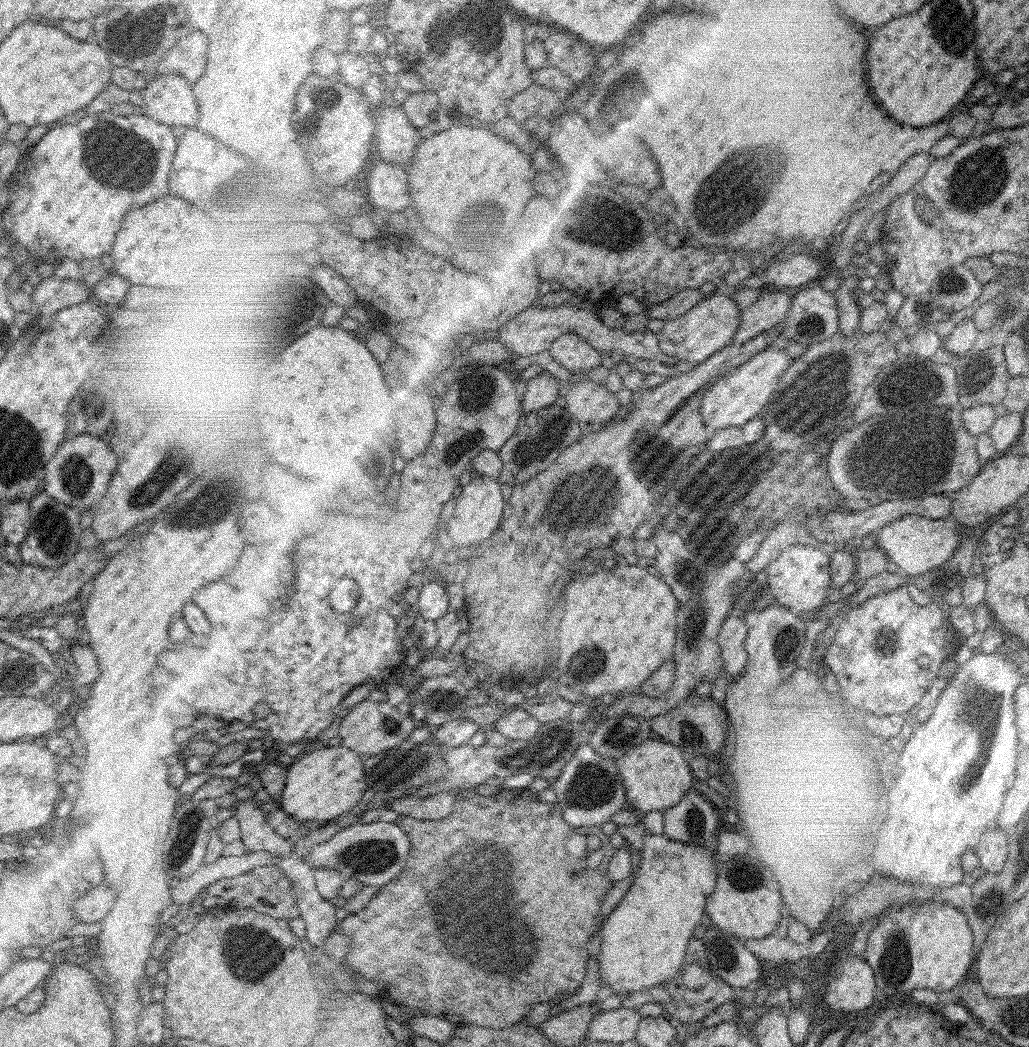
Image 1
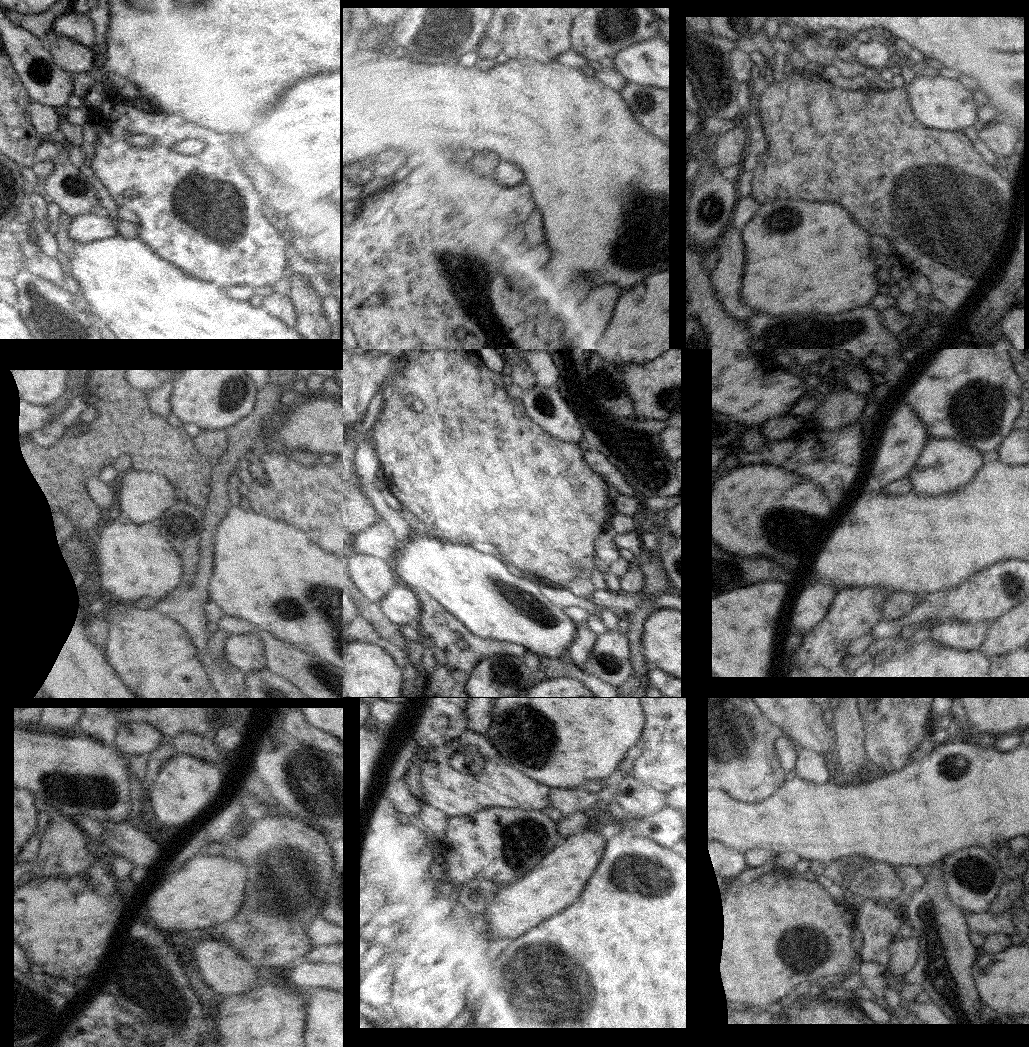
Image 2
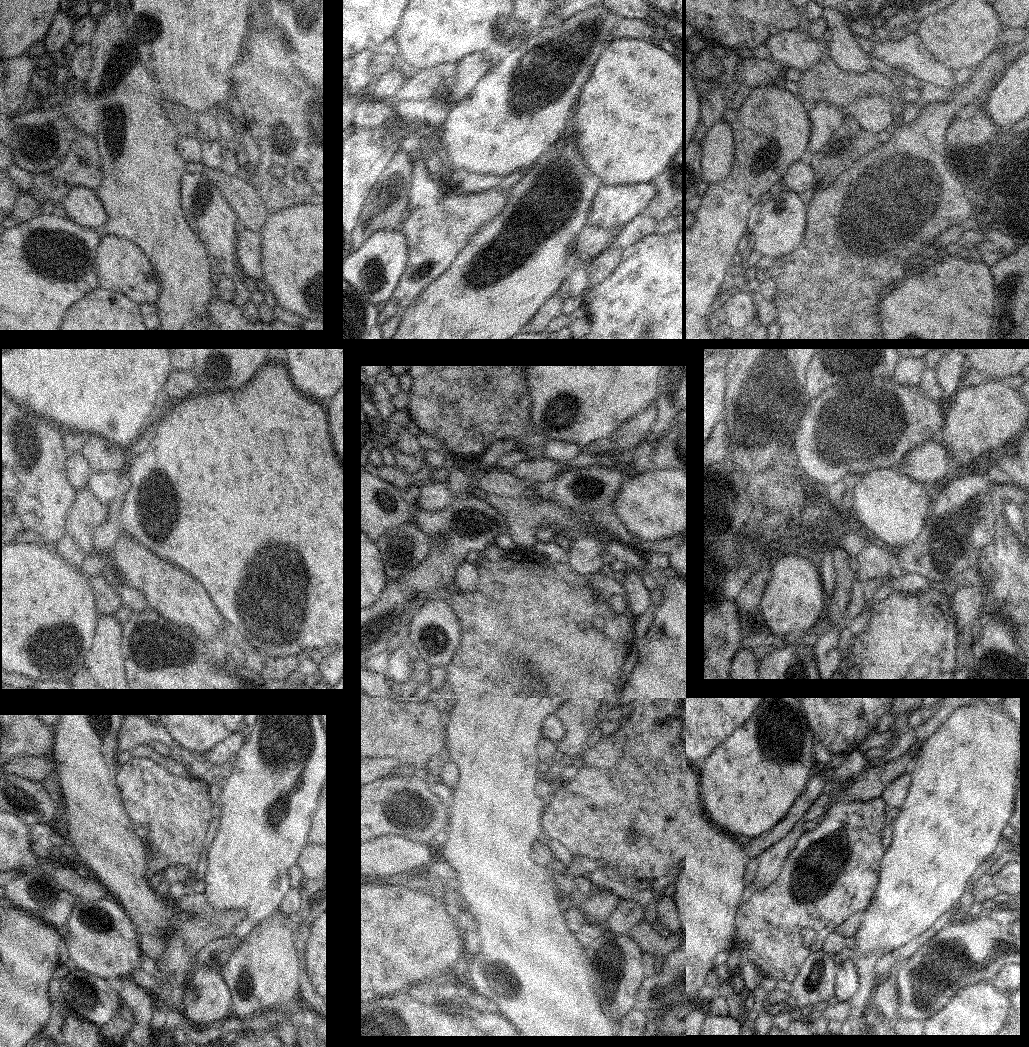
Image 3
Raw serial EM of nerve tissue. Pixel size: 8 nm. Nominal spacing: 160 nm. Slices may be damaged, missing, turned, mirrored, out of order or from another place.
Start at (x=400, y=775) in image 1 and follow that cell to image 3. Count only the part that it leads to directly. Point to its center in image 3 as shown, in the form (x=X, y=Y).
(x=398, y=549)

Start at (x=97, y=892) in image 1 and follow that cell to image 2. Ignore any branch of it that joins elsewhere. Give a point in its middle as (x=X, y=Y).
(x=848, y=726)

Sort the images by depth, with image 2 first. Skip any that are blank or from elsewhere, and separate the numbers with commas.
2, 3, 1

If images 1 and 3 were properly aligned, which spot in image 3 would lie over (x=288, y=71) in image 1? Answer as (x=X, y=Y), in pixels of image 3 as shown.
(x=170, y=166)

